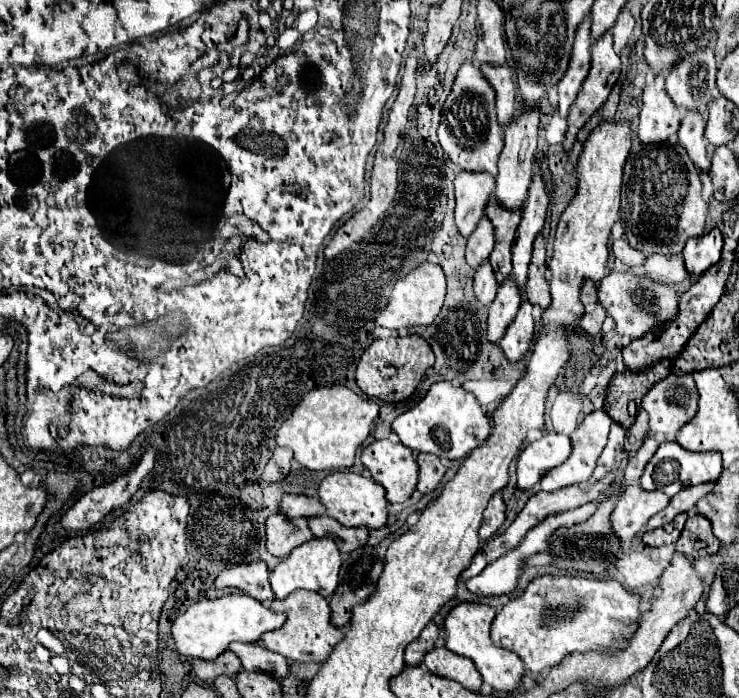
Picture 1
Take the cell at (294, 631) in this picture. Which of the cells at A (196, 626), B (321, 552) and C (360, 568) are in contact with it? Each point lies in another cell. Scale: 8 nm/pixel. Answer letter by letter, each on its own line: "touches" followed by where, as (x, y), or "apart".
A: touches (279, 627)
B: touches (303, 589)
C: touches (330, 617)

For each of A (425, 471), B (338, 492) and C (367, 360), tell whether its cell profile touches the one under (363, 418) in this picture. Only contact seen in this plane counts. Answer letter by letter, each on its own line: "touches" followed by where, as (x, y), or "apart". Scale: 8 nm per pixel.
A: apart
B: touches (339, 470)
C: touches (373, 398)

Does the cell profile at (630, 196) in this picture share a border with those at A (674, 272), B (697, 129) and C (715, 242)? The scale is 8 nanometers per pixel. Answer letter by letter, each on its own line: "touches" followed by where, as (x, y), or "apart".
A: touches (663, 254)
B: touches (687, 154)
C: touches (693, 238)

